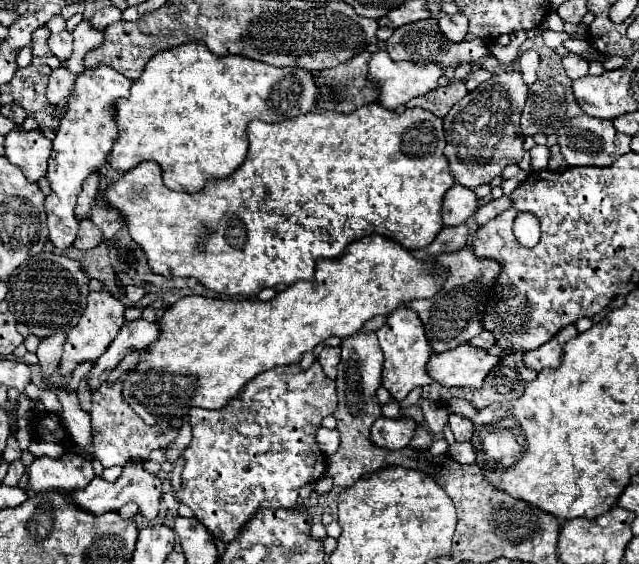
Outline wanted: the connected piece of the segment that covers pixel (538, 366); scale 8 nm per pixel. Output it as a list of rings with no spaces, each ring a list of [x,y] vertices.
[[[573,324],[565,326],[557,336],[553,336],[553,340],[549,340],[547,344],[543,344],[541,348],[529,350],[525,352],[525,364],[529,368],[533,368],[535,372],[541,372],[543,368],[557,368],[561,364],[561,356],[563,356],[563,346],[567,340],[575,338],[579,332]]]

